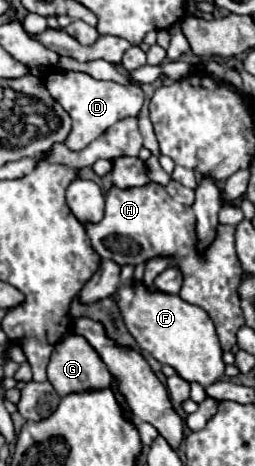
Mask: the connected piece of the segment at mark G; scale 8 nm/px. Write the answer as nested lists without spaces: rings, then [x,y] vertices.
[[[69,334],[55,346],[55,350],[51,354],[51,362],[47,366],[47,376],[59,396],[67,396],[71,392],[81,392],[81,390],[107,388],[113,382],[107,366],[101,362],[99,354],[91,348],[91,344],[83,336],[77,336],[77,334]]]

